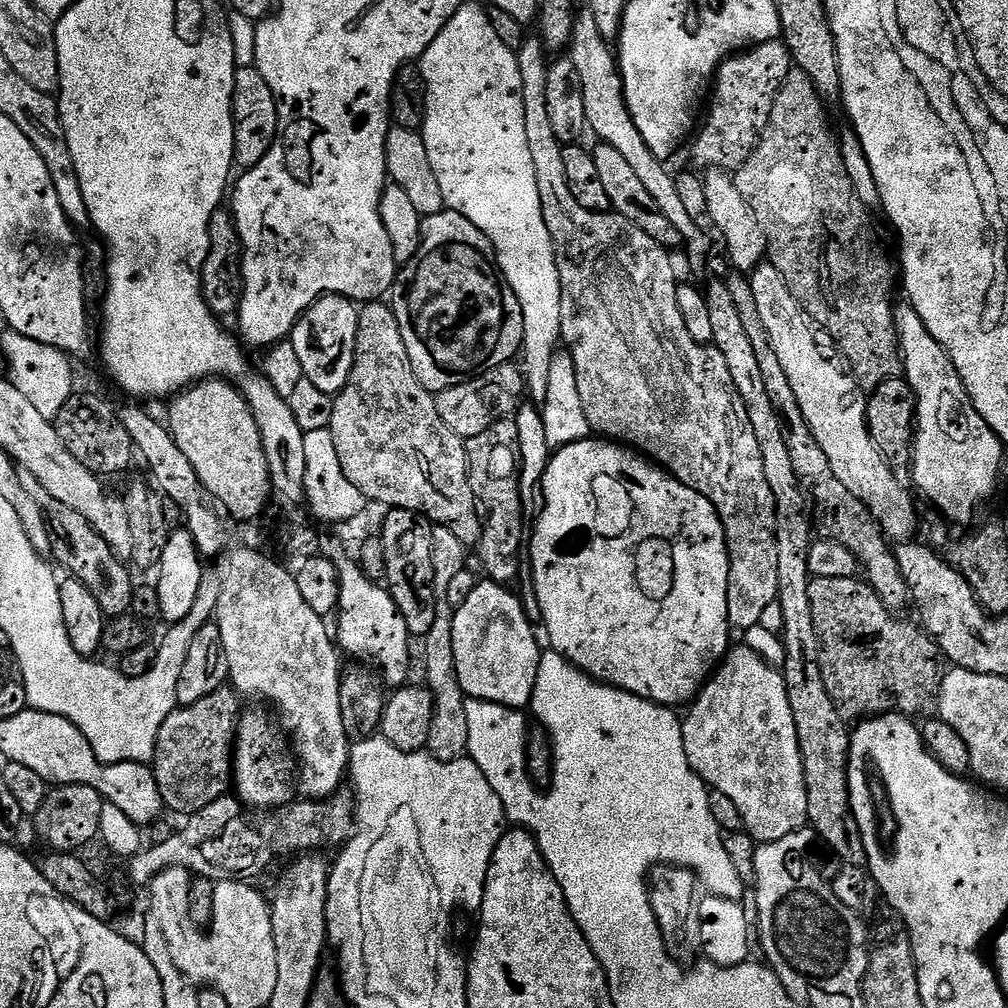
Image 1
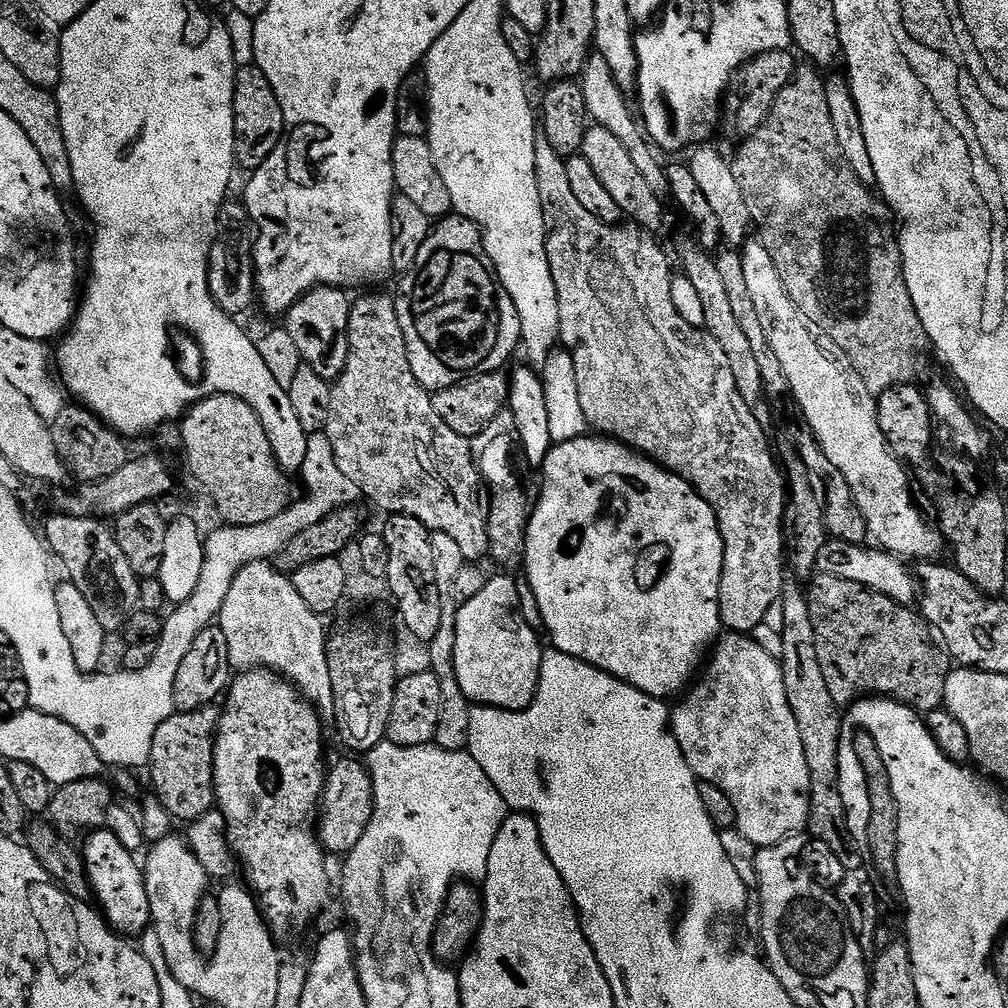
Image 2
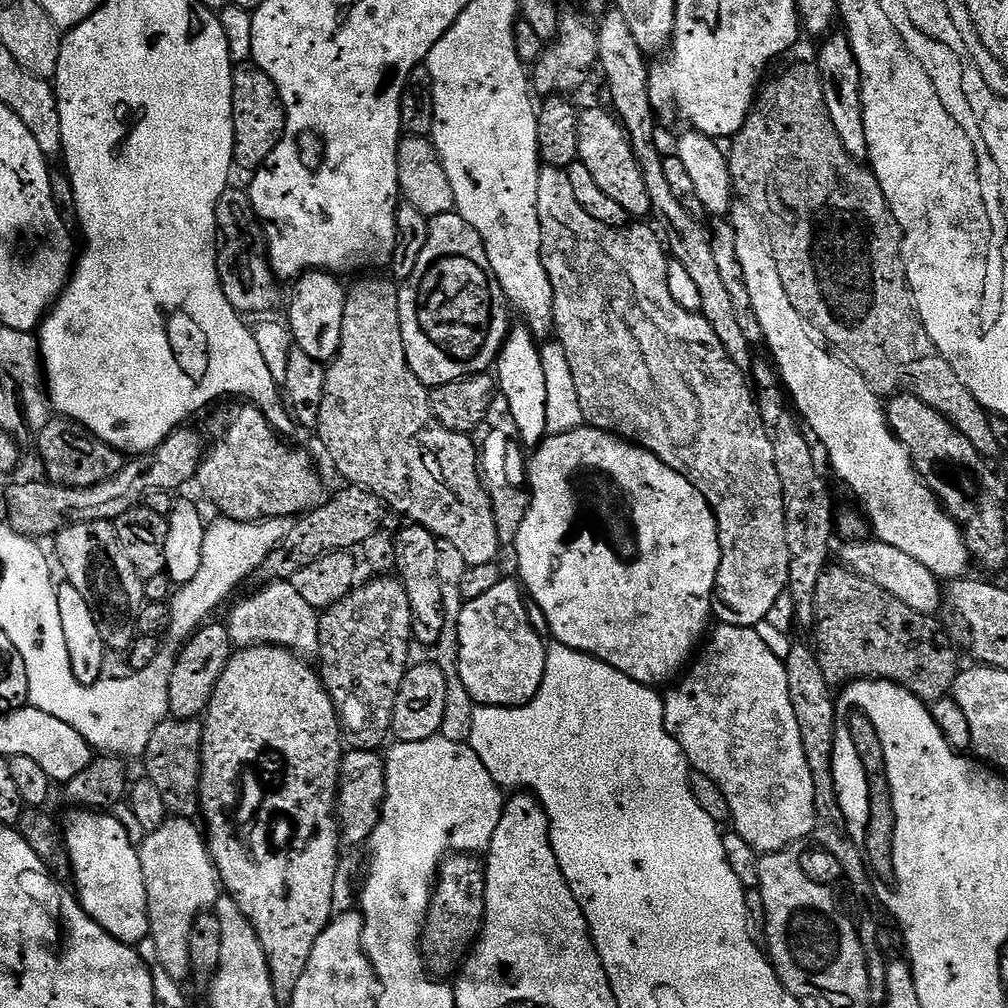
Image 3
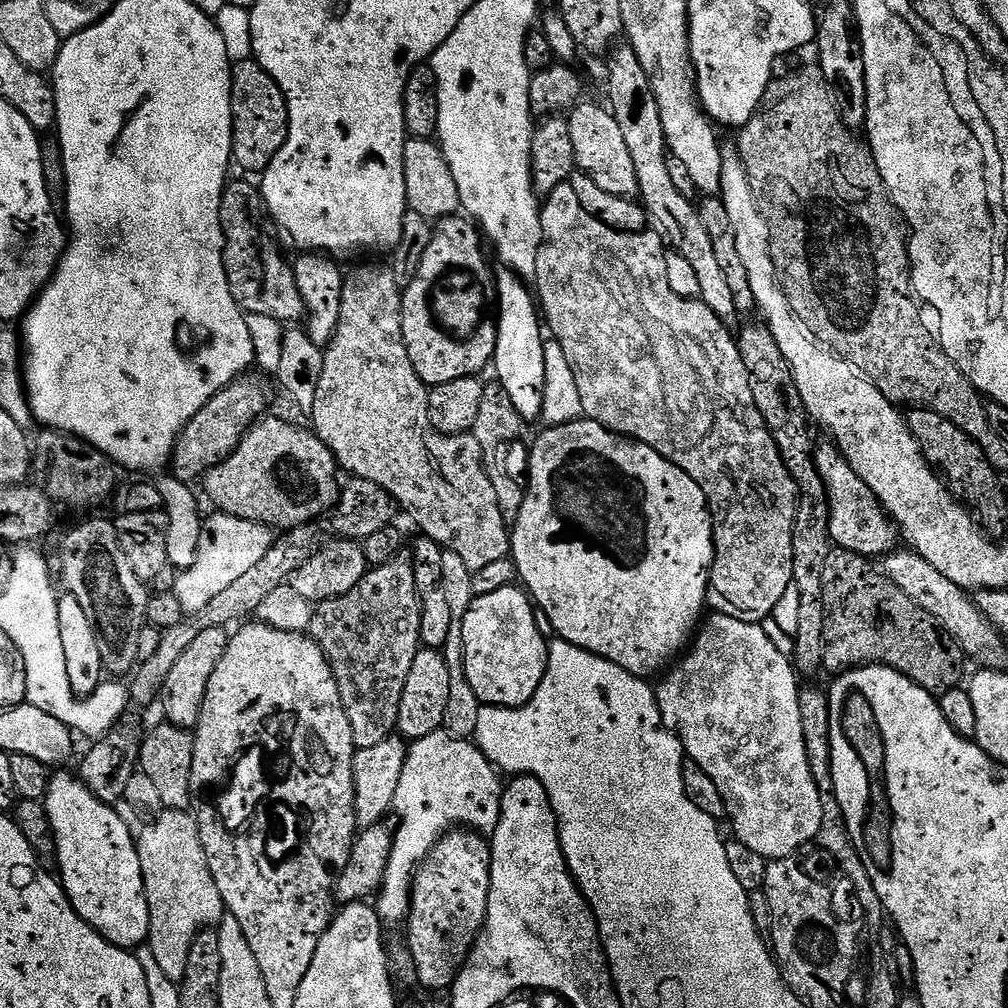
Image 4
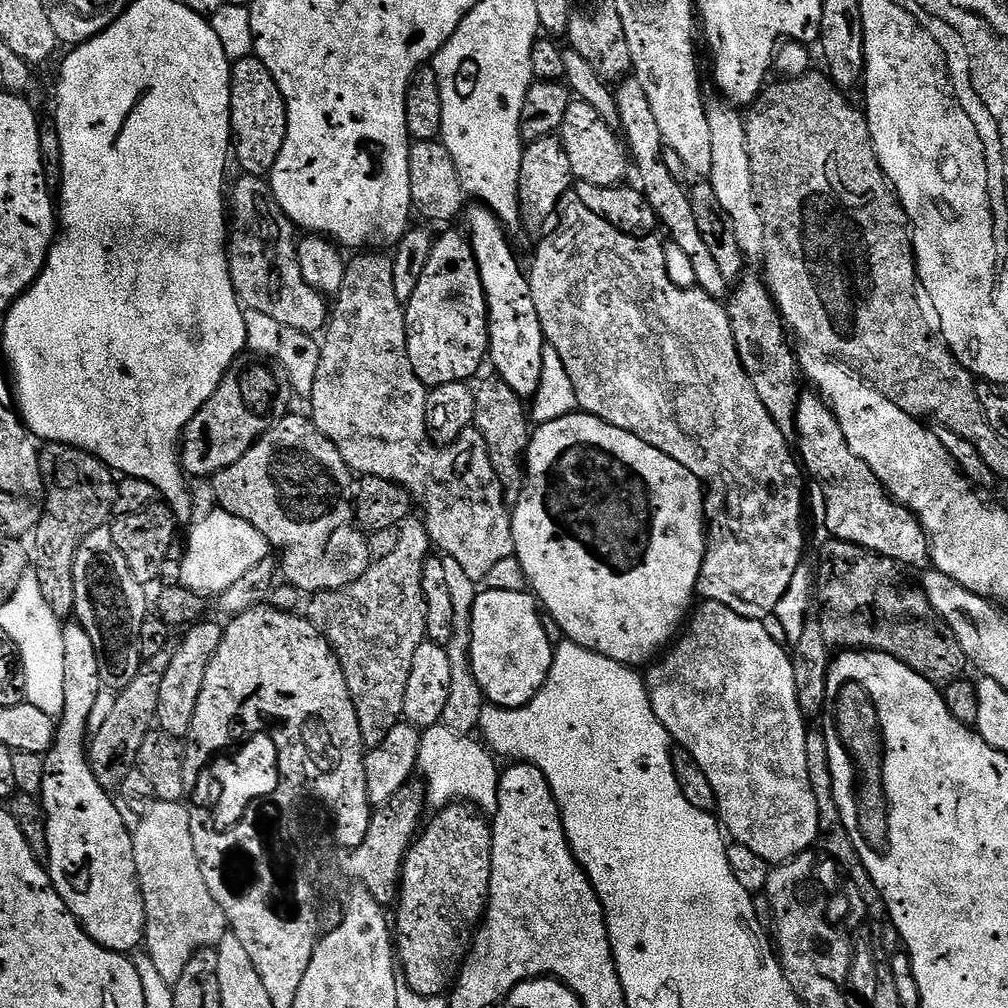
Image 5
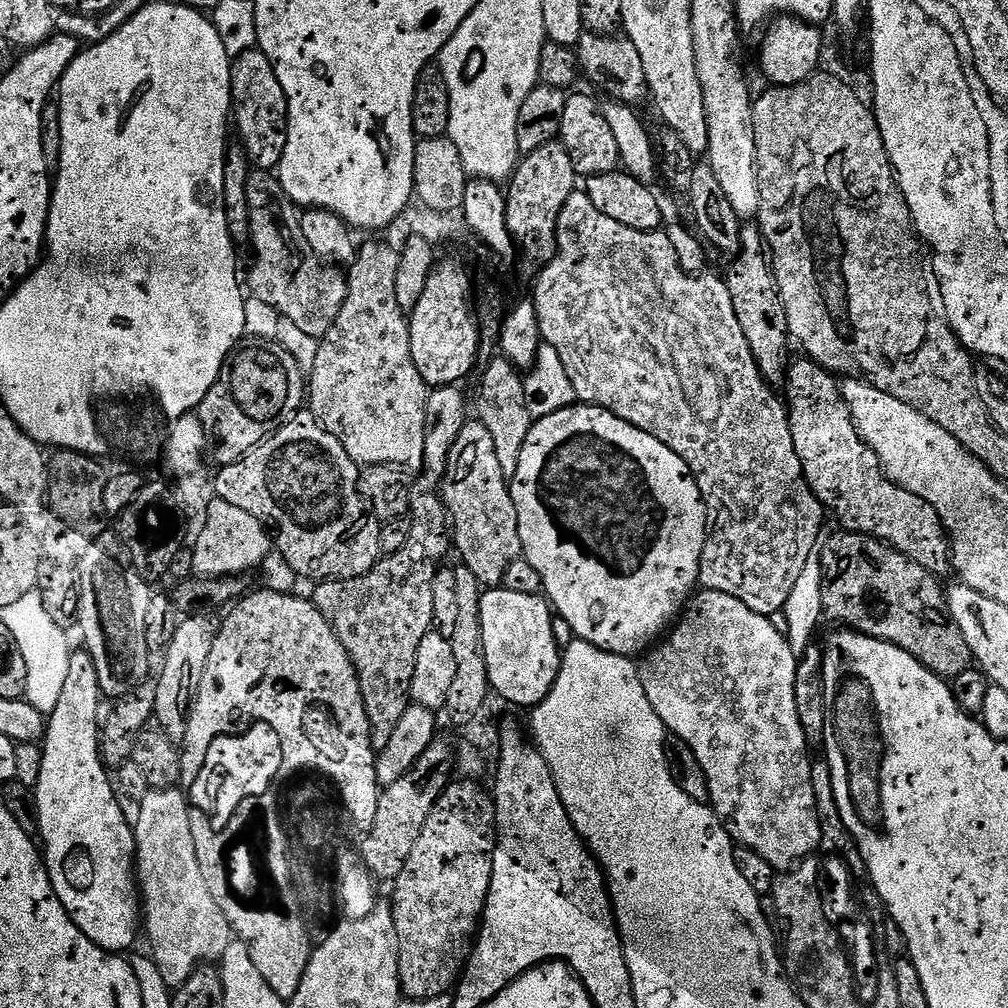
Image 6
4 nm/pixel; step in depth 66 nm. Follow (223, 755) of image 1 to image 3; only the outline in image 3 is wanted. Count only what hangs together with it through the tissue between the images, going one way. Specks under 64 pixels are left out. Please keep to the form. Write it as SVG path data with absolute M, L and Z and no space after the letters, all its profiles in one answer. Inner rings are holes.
M166 718L150 734L142 763L143 775L158 786L165 802L165 810L173 817L196 818L201 815L200 807L200 767L202 766L202 746L204 726L199 719L177 720Z

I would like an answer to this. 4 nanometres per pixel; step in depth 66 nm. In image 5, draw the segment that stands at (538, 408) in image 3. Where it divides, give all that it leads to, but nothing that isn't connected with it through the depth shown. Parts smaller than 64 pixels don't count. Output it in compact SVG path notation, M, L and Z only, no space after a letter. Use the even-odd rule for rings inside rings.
M481 203L471 205L466 212L470 230L469 239L479 266L479 276L482 278L483 290L487 294L488 304L488 336L489 361L496 368L495 372L504 384L510 386L523 400L530 400L538 390L542 374L542 354L546 347L544 331L539 321L538 310L535 309L532 283L527 271L522 270L520 262L510 246L509 233L501 223L499 217Z

